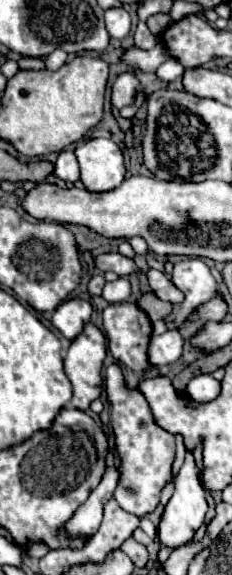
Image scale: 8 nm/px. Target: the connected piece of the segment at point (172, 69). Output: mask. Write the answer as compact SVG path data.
M169 59L169 61L165 61L165 63L157 69L157 75L159 75L159 79L171 83L171 81L175 81L183 71L185 71L185 69L183 69L181 63L177 63L177 59Z

